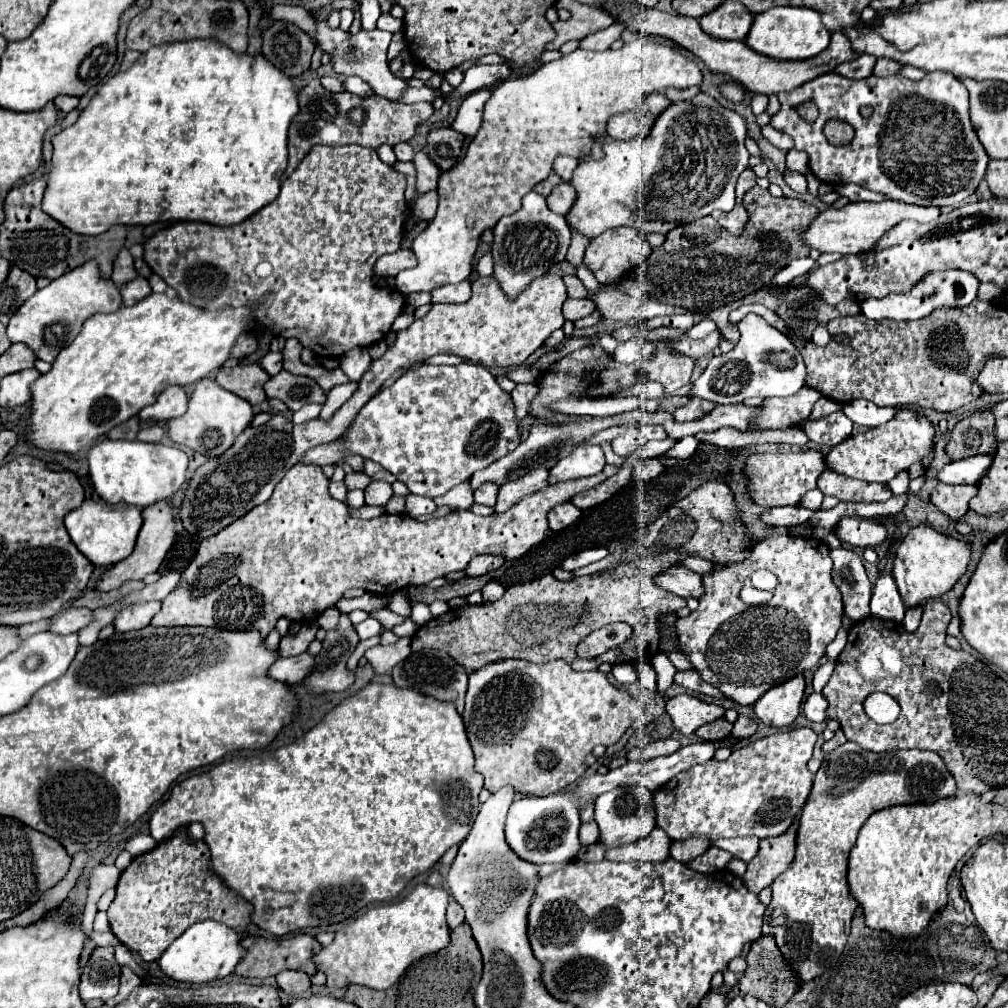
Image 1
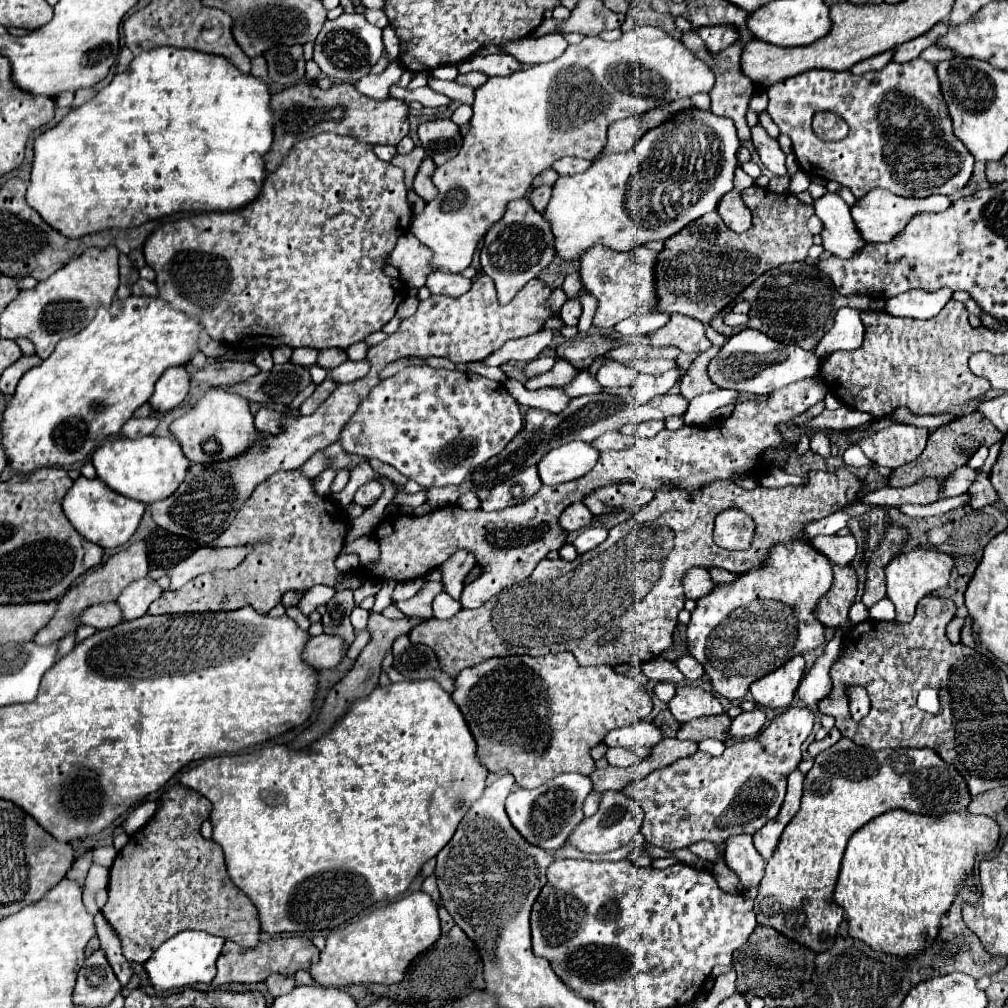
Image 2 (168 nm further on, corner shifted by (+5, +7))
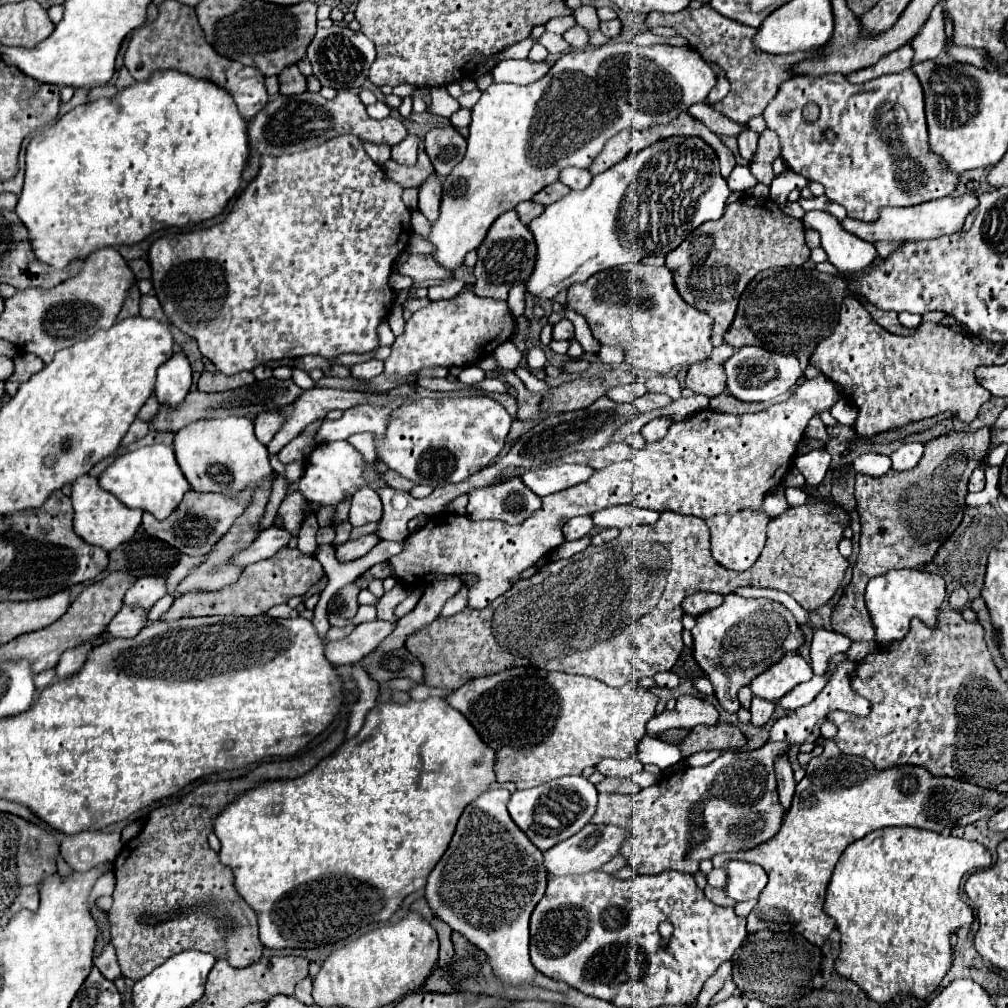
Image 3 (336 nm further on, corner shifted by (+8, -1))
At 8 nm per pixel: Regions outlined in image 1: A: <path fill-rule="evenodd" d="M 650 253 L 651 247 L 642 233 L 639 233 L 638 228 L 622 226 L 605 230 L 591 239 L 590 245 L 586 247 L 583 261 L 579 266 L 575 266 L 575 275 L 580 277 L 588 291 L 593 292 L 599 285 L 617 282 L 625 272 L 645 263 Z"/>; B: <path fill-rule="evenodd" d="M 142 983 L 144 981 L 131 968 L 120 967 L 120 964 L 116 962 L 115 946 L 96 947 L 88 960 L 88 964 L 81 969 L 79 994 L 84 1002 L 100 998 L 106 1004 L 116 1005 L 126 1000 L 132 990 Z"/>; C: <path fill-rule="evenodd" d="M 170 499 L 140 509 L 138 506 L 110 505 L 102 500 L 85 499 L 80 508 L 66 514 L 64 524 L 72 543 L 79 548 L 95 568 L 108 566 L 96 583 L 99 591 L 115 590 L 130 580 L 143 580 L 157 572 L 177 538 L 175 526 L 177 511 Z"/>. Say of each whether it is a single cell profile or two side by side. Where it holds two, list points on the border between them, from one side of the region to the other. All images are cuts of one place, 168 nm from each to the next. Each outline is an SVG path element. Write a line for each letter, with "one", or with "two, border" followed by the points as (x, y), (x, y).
A: two, border (583, 260), (583, 263), (593, 273), (599, 284)
B: two, border (121, 967), (118, 990), (105, 1001)
C: two, border (142, 509), (140, 512), (142, 522), (133, 550), (125, 558), (110, 567)

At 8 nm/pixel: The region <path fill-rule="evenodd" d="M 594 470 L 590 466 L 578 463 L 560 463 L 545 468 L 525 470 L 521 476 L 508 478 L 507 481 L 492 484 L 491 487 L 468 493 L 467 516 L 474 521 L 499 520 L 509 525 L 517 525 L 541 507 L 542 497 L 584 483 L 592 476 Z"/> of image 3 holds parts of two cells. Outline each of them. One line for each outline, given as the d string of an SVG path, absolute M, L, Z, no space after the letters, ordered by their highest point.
M560 463L545 468L525 470L521 478L530 490L542 498L584 483L592 476L594 470L584 464Z
M521 476L467 495L467 516L474 521L499 520L517 525L541 507L541 497L522 482Z

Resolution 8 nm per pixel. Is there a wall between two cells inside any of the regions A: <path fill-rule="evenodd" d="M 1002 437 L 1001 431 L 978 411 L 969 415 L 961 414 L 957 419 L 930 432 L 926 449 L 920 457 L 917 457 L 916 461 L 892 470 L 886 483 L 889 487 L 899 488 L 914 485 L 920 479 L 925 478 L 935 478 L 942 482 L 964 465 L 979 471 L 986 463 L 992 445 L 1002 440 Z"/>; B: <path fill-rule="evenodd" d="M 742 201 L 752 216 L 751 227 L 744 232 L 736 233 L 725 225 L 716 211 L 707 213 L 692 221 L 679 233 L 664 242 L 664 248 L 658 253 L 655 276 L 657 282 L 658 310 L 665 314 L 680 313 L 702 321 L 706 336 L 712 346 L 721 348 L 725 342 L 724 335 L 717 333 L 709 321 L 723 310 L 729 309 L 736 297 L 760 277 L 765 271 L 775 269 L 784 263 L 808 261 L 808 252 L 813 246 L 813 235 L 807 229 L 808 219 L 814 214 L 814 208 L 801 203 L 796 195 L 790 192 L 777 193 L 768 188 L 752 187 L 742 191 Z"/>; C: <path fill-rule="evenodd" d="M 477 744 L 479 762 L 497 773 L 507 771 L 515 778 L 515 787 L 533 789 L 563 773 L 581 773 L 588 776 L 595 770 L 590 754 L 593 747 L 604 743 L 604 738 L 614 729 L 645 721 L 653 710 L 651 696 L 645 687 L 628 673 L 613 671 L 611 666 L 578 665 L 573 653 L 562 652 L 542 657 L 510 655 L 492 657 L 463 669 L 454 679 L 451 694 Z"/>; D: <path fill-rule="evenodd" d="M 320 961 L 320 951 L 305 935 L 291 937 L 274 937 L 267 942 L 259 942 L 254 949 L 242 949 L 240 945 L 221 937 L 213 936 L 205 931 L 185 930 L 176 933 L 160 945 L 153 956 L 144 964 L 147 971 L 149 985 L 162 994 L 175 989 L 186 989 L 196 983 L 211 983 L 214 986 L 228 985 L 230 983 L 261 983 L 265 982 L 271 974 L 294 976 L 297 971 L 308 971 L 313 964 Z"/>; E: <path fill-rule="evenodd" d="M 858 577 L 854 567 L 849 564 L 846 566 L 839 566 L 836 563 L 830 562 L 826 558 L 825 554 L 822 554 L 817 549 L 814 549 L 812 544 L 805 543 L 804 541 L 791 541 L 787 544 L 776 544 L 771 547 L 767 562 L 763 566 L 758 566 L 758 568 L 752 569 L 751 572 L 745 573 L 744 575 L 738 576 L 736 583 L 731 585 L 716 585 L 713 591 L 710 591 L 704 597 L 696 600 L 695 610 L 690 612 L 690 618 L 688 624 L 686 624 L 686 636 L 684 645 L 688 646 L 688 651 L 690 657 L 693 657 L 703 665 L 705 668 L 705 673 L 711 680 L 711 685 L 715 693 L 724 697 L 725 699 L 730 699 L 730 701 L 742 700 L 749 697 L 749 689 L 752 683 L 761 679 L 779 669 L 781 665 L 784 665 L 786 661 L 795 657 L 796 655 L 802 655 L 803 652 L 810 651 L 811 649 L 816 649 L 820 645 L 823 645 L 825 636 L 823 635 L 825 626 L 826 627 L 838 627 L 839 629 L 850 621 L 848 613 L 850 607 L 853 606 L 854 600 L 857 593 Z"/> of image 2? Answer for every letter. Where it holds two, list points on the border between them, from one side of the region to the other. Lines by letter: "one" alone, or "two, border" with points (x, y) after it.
A: two, border (990, 447), (982, 445), (968, 459), (968, 464)
B: one
C: one
D: two, border (226, 940), (216, 959), (215, 973), (211, 982)
E: two, border (830, 562), (832, 573), (830, 586), (819, 598), (813, 610), (814, 616), (824, 626)

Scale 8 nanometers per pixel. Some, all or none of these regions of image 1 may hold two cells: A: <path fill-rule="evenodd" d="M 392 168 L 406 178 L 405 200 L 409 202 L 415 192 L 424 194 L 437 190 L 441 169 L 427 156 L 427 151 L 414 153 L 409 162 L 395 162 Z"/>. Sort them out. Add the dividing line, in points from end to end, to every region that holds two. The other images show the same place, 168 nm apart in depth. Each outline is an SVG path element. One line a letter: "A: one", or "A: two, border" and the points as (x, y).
A: two, border (412, 161), (415, 170), (415, 188), (417, 190)

